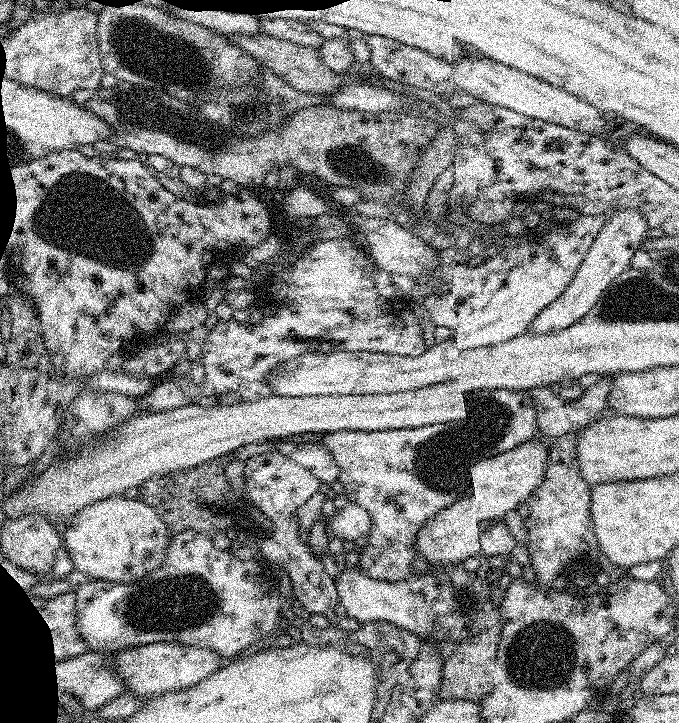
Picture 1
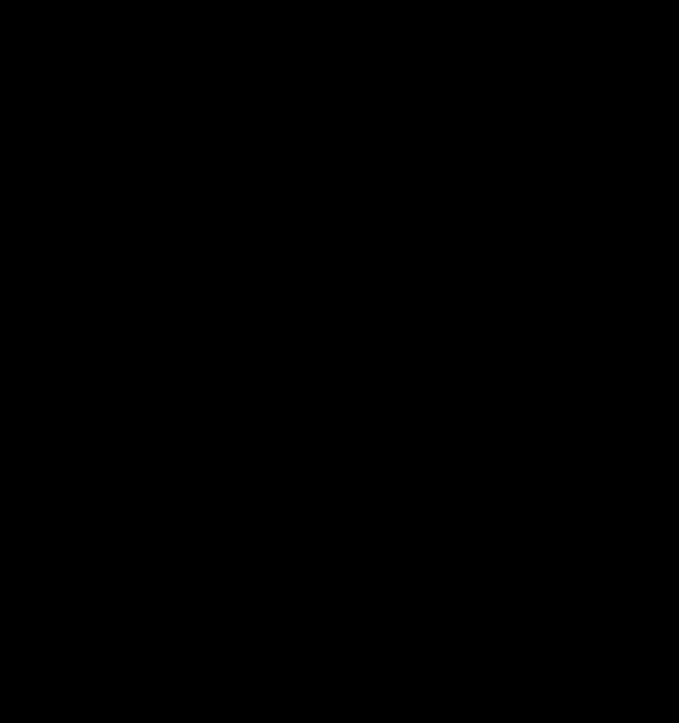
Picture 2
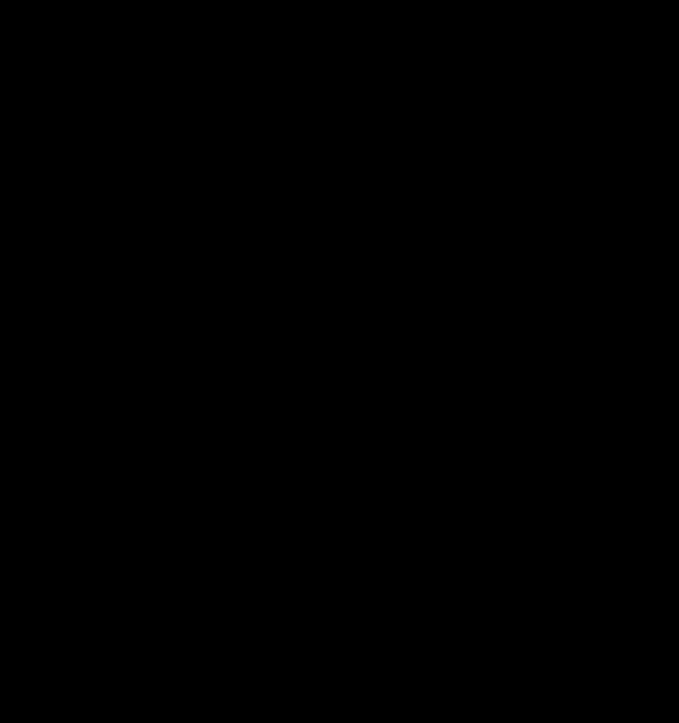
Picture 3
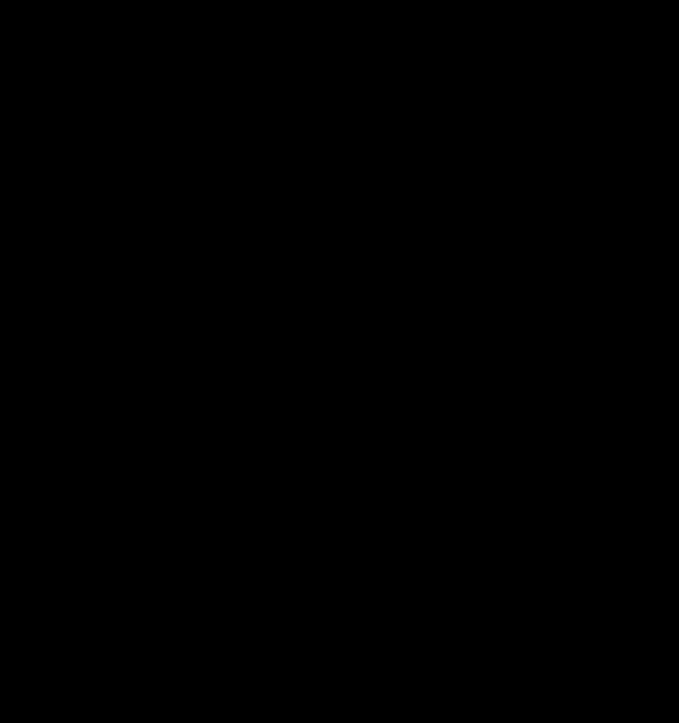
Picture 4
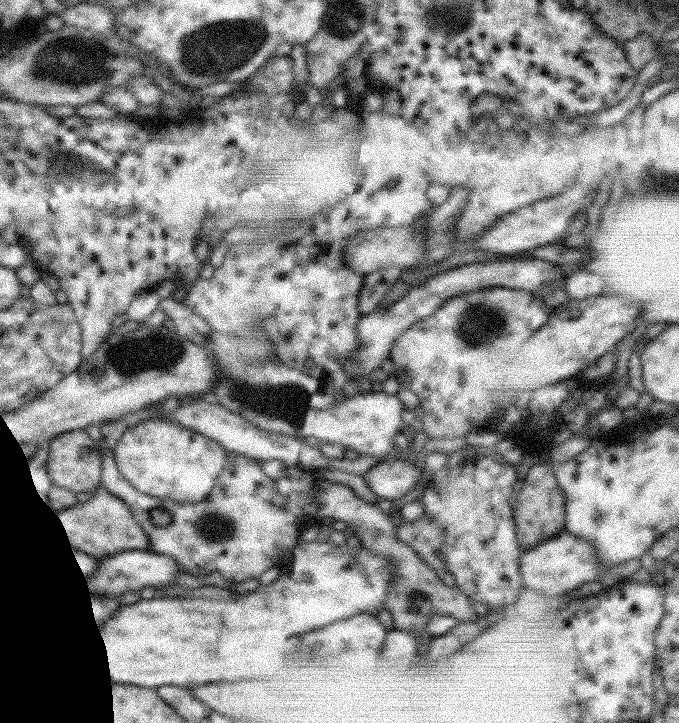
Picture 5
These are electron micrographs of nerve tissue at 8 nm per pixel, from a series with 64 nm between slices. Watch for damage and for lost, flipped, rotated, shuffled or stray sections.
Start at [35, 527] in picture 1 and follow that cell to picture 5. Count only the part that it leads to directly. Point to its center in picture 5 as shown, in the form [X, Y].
[75, 465]

